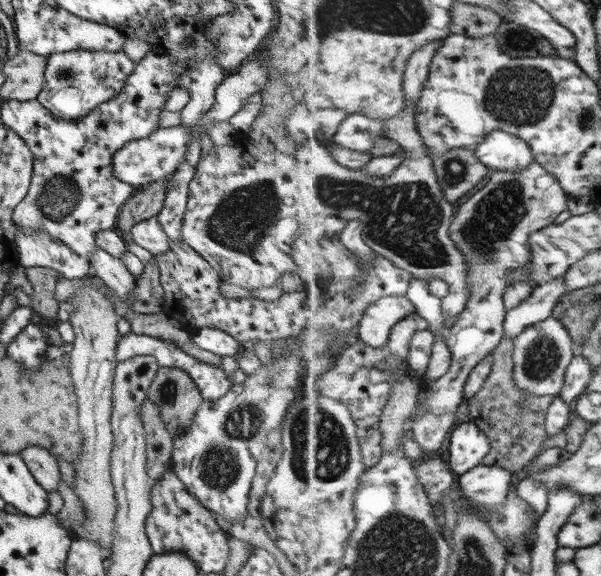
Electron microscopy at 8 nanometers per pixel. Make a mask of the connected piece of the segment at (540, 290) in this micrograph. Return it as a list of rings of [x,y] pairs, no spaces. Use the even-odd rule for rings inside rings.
[[[564,275],[555,281],[537,285],[534,292],[521,305],[509,308],[505,336],[515,340],[527,327],[551,317],[557,302],[569,291],[564,282]]]

